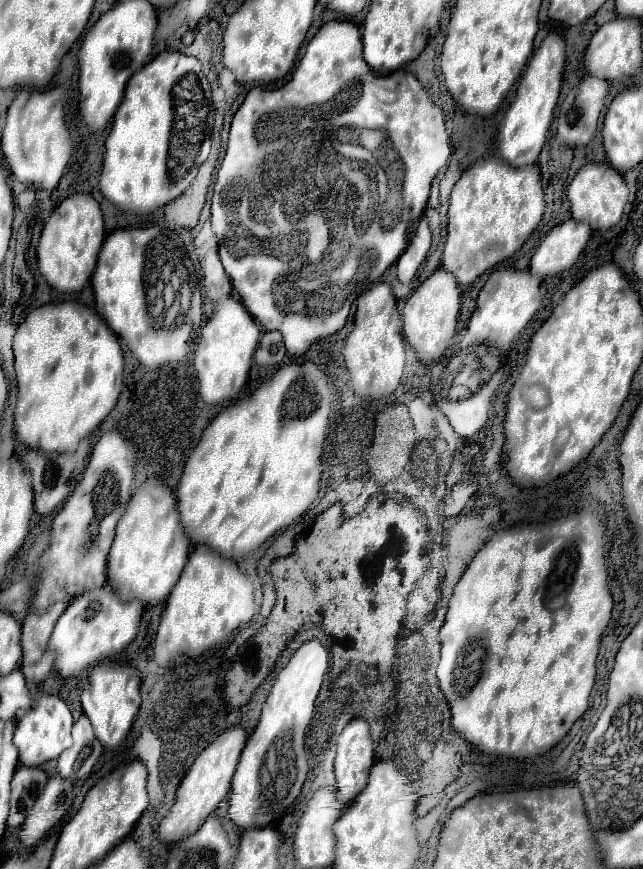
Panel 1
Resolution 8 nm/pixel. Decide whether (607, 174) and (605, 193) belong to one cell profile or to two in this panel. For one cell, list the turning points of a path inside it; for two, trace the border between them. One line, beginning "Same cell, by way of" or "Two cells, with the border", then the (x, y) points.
Same cell, by way of (604, 184)

